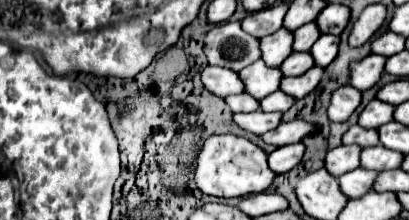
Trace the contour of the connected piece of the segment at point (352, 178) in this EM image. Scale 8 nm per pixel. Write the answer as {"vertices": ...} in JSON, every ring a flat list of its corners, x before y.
{"vertices":[[366,168,350,170,350,172,342,174,342,176,338,176,340,190,342,190,348,198,358,198,358,196,370,192,370,186,374,184,376,174,378,174,378,172,366,170]]}

